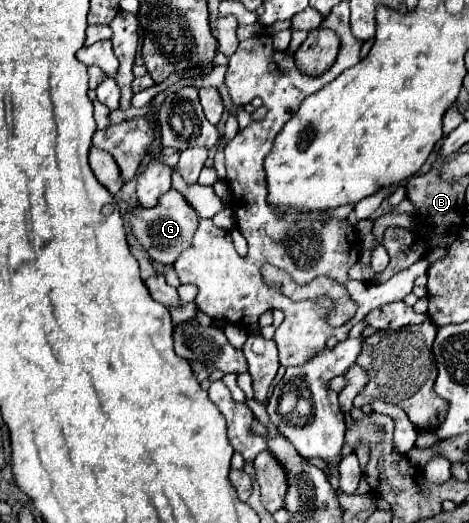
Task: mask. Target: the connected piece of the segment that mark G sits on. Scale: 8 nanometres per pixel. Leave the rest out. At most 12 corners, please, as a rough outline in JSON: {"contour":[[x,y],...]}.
{"contour":[[176,190],[136,206],[130,228],[150,258],[170,266],[200,218]]}

